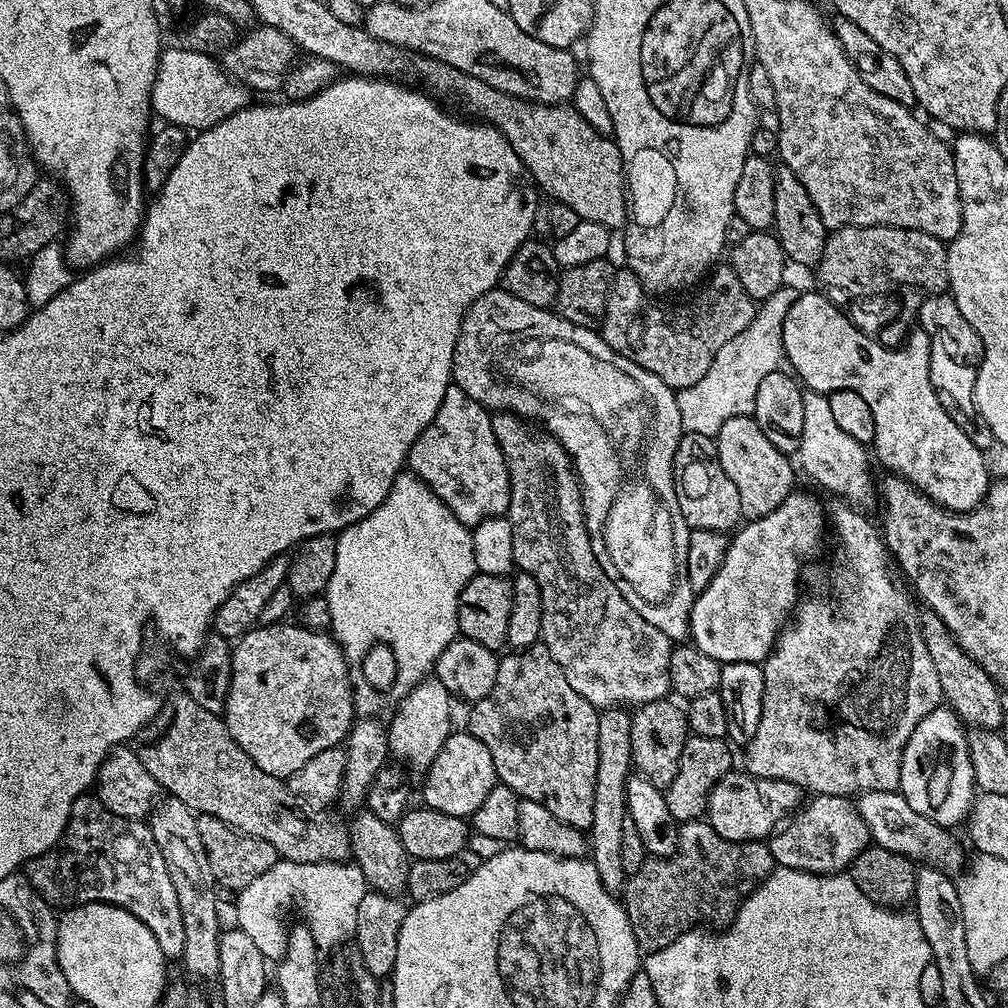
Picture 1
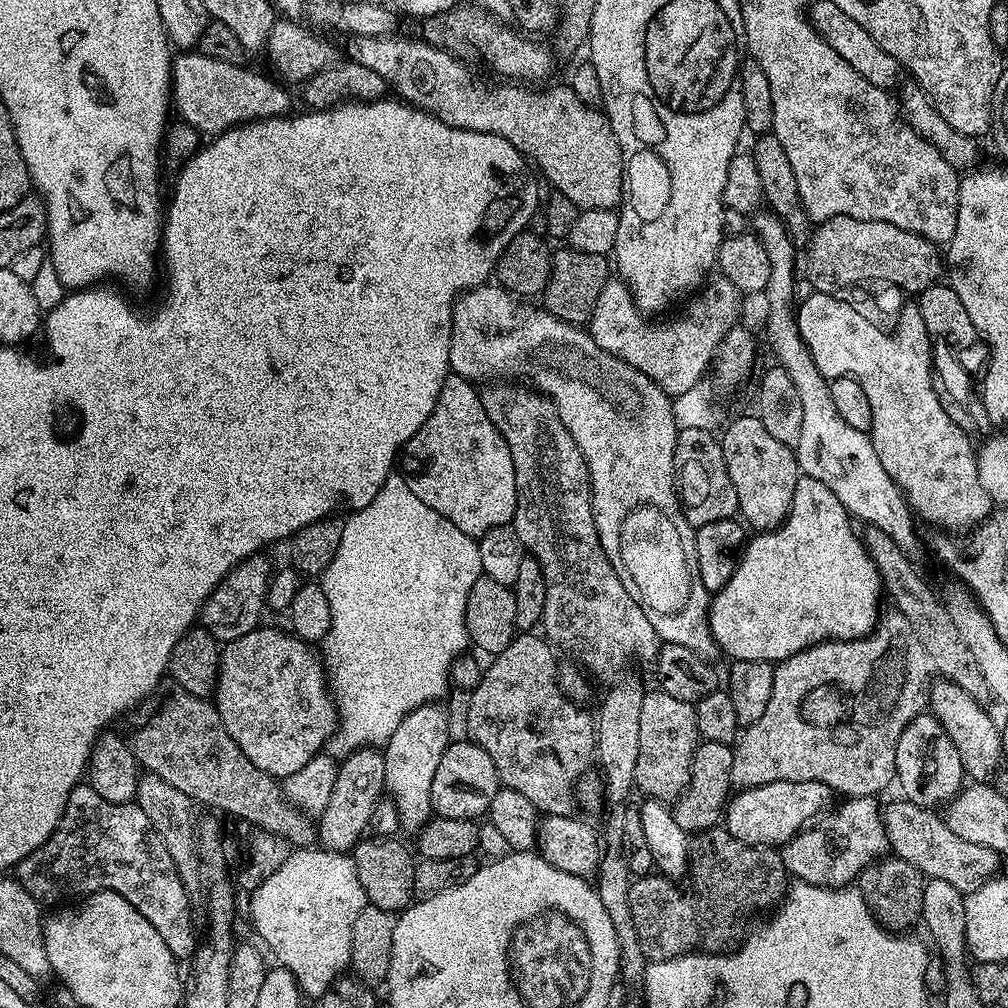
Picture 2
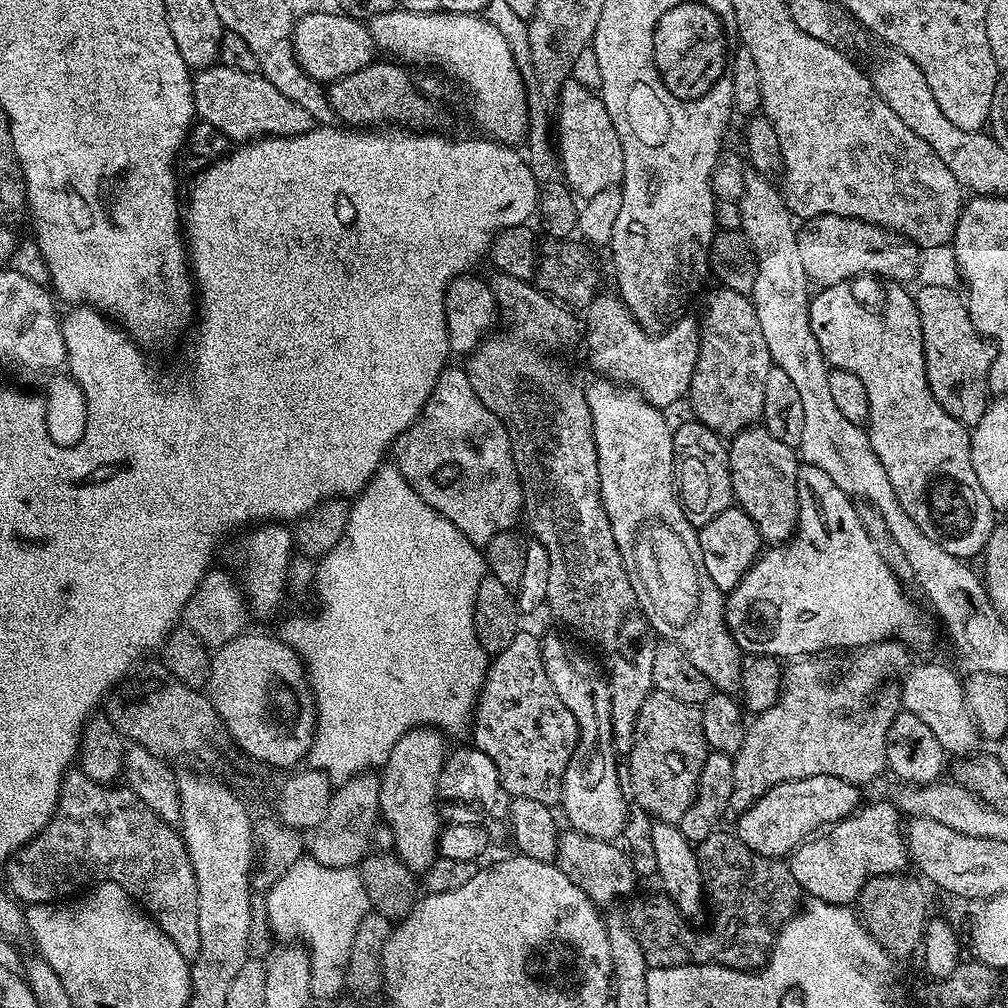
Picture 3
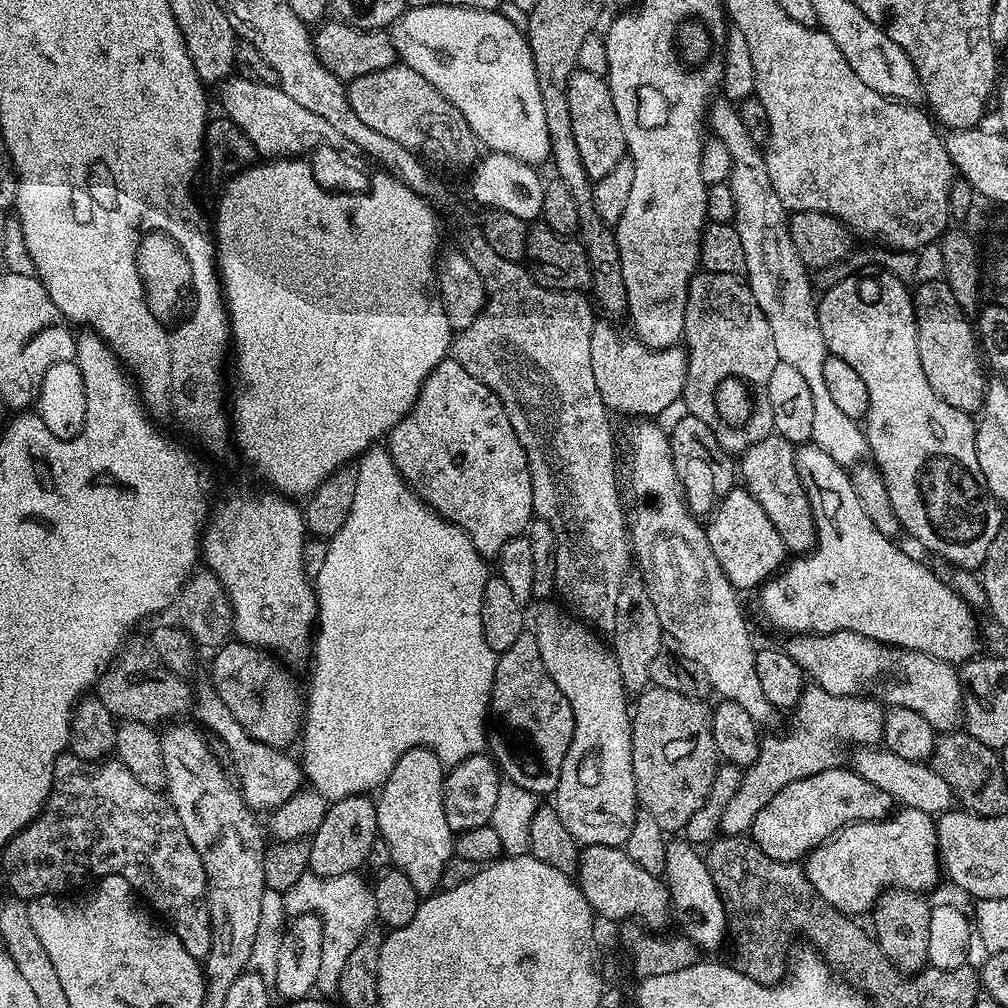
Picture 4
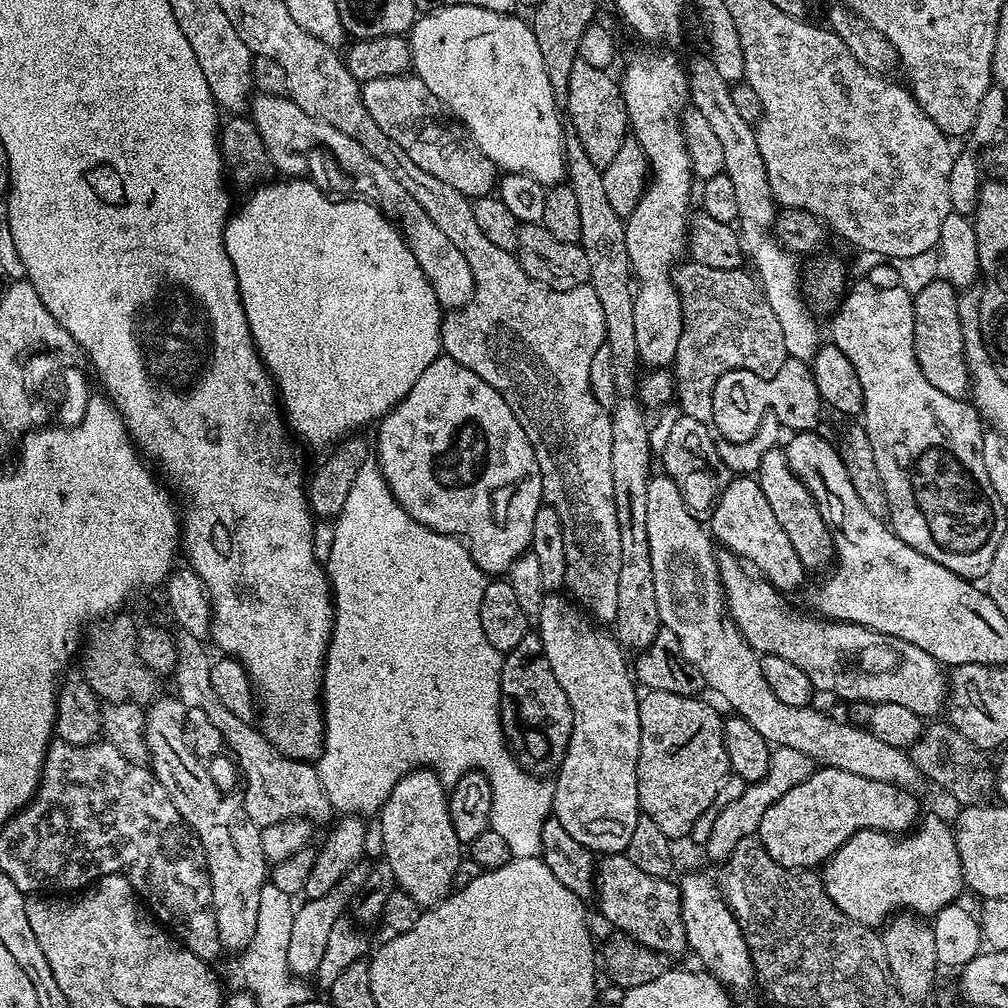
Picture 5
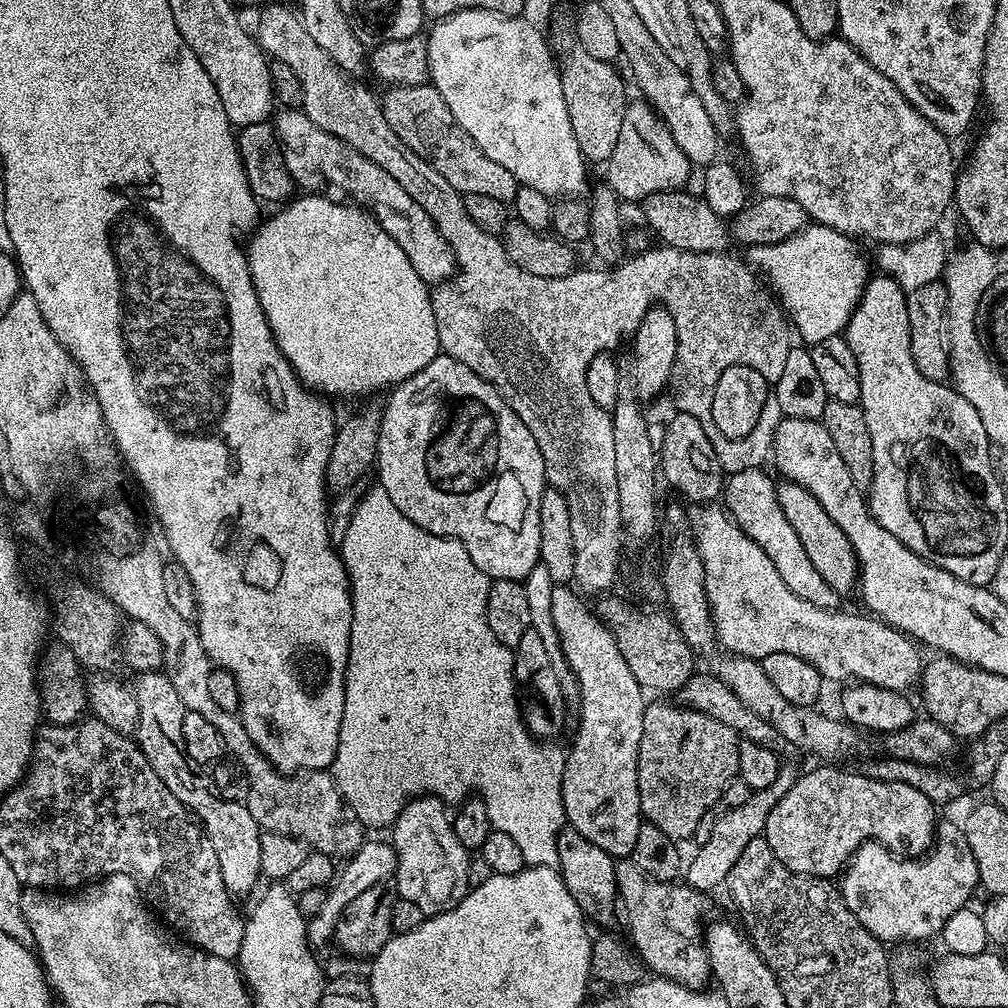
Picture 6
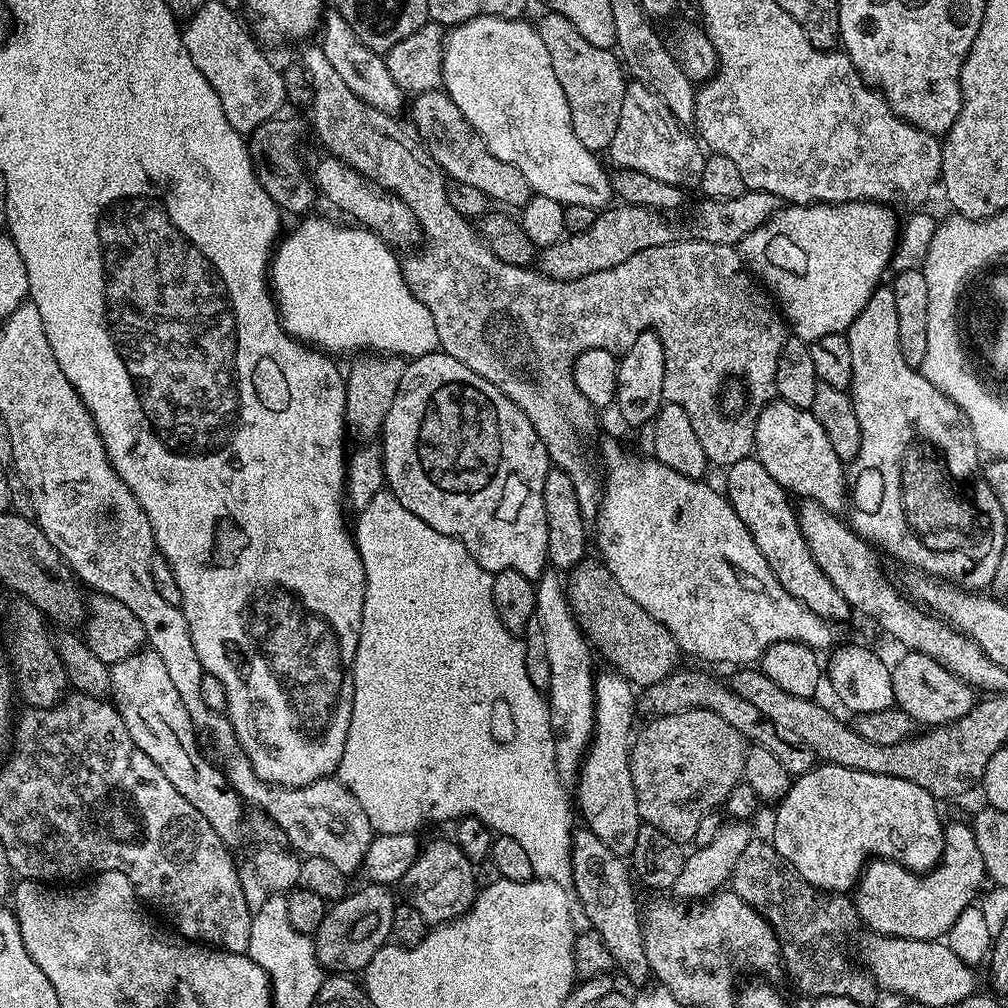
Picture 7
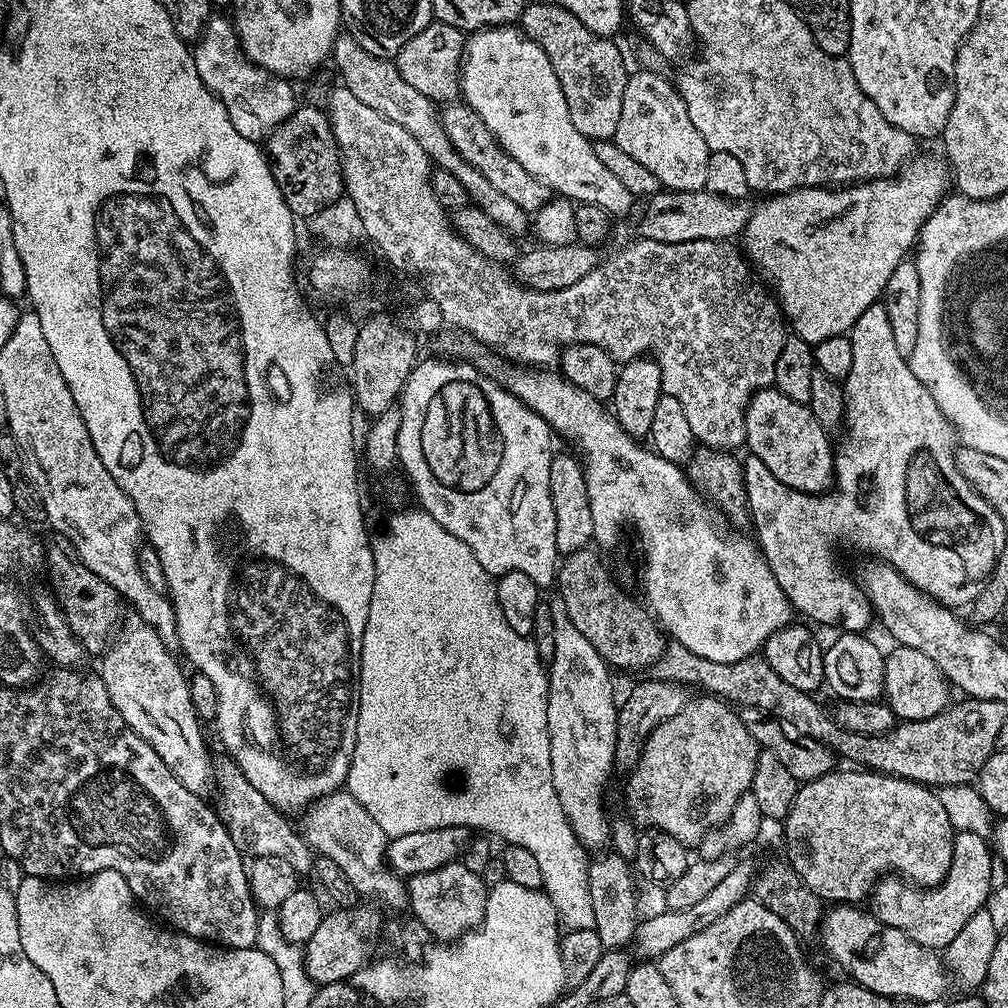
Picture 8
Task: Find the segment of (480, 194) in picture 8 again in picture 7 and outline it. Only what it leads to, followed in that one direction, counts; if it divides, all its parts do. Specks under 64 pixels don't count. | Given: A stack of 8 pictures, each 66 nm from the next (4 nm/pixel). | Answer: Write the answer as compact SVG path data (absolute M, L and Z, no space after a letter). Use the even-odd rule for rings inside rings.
M335 10L325 11L318 29L319 36L318 46L326 54L330 66L334 66L335 72L342 77L342 82L346 82L346 86L350 86L350 90L354 90L362 102L374 106L374 110L395 117L404 100L406 104L406 93L398 87L394 78L390 78L390 70L386 70L383 55L361 42L358 34L350 30L346 18L342 18L342 14Z

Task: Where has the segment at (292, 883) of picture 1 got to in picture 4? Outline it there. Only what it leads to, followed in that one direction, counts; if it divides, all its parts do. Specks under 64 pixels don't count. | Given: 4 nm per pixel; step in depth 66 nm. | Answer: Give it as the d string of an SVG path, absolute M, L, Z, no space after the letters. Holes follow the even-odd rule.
M307 872L284 894L285 911L289 915L315 914L323 923L321 969L316 988L324 996L339 991L342 969L351 951L377 921L377 903L374 902L372 887L360 877L359 873L351 873L322 879Z

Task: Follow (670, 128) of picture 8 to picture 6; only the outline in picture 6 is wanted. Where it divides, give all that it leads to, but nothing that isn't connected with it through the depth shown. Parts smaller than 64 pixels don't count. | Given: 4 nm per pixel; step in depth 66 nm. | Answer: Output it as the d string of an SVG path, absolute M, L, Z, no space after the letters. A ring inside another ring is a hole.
M643 99L629 103L624 109L622 131L618 133L618 143L614 145L614 154L606 162L608 177L606 183L612 193L621 201L639 201L649 192L667 192L680 190L692 176L694 165L686 154L674 142L674 134L660 119L660 113Z

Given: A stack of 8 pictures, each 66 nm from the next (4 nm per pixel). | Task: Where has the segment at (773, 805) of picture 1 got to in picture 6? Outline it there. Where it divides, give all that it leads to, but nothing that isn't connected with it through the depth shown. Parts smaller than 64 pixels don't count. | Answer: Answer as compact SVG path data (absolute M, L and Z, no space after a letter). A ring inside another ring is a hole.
M836 766L824 767L828 768L816 768L805 776L804 773L797 775L794 786L786 790L774 810L770 810L770 818L766 818L762 835L782 866L798 874L836 878L847 868L852 855L868 840L876 840L884 848L905 858L922 856L931 849L936 838L938 808L930 798L926 798L926 794L922 794L922 790L914 790L914 786L893 780L875 780L860 775L856 770L843 772L840 768L832 768Z

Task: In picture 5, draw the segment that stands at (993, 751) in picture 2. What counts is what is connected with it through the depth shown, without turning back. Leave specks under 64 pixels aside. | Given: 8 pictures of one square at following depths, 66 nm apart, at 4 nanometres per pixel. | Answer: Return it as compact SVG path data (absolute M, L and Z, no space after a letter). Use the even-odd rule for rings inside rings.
M724 550L718 559L727 615L754 651L794 662L810 678L817 693L829 692L851 702L894 702L922 718L941 715L946 704L946 672L926 650L861 624L844 624L816 614L803 616L784 601L785 593L745 567L739 556Z

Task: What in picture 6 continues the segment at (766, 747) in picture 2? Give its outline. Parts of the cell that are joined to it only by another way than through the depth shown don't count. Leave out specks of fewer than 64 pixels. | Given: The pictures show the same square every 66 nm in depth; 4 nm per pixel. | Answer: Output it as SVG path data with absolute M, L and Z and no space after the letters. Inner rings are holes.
M781 767L778 778L774 778L774 782L770 782L770 786L766 786L766 790L752 791L750 798L746 798L746 802L742 802L742 806L734 806L733 808L724 808L720 817L712 820L712 829L706 838L706 842L702 842L695 849L697 852L693 854L692 861L686 864L686 883L689 888L703 892L711 893L711 888L716 888L725 883L730 874L730 870L734 866L734 862L738 862L742 850L746 850L746 846L750 846L750 842L755 836L761 835L766 826L766 818L770 818L770 810L774 810L776 803L784 797L786 790L790 790L790 786L794 786L797 769Z

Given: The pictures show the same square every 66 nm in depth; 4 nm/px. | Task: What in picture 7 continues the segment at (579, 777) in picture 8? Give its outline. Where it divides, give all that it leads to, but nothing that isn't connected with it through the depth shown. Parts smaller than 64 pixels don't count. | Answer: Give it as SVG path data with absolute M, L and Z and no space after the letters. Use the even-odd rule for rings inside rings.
M546 570L540 575L536 585L536 614L535 623L542 626L542 632L546 634L546 654L550 658L550 682L546 689L548 701L548 713L550 714L550 726L556 739L556 765L561 781L570 782L577 779L584 755L592 741L595 730L595 682L596 676L592 672L593 651L589 641L581 632L566 597L566 584L561 573L556 570Z

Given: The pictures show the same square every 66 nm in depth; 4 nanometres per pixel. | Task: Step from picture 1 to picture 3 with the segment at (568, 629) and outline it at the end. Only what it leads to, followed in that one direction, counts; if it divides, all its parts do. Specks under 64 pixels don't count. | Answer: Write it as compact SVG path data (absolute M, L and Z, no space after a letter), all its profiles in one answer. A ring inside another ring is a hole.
M496 274L491 277L490 283L492 293L496 299L496 307L498 309L499 319L504 320L504 332L497 331L495 334L489 335L481 340L479 346L467 357L466 371L470 378L470 386L474 386L474 390L478 394L478 398L484 405L489 408L508 427L508 435L512 437L512 457L516 463L516 469L520 475L520 485L524 488L524 506L522 509L523 523L528 523L527 531L539 541L540 544L546 546L546 552L550 554L550 579L546 585L546 608L552 611L562 623L568 628L573 628L578 635L584 640L589 640L592 644L608 644L619 637L620 627L623 626L626 617L629 615L630 609L634 604L632 587L630 586L630 578L626 574L626 566L622 554L618 550L618 542L614 542L614 534L610 530L610 522L608 515L604 510L604 504L600 501L600 475L598 474L598 454L596 453L596 443L592 437L592 406L586 392L580 388L575 388L568 381L568 376L564 373L564 364L560 360L555 360L548 353L548 347L551 344L560 344L567 338L568 332L568 315L569 309L565 307L561 301L551 297L547 292L540 291L535 283L519 280L518 278L510 278L503 274Z

